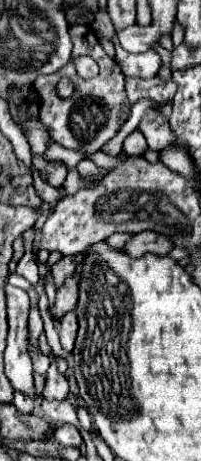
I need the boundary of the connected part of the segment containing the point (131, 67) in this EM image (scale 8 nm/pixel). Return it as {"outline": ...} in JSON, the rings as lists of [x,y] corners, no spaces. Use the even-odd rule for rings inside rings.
{"outline":[[[117,36],[112,40],[117,56],[115,62],[119,64],[125,78],[155,78],[157,70],[161,66],[161,58],[157,52],[145,52],[145,54],[129,54],[125,52]]]}

